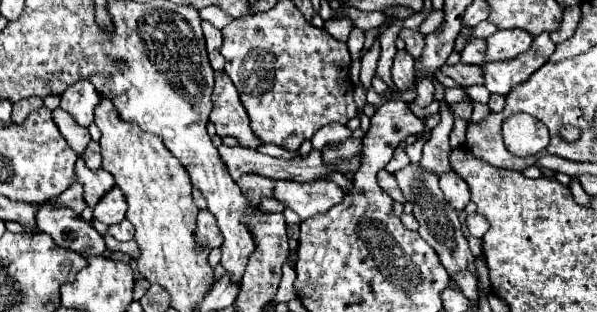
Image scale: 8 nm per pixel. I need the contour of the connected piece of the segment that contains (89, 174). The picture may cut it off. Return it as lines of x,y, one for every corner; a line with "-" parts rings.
82,155
76,161
74,173
76,173
76,181
84,187
84,201
88,203
88,207
94,207
98,199
114,185
114,177
106,169
102,167
98,171
88,169

